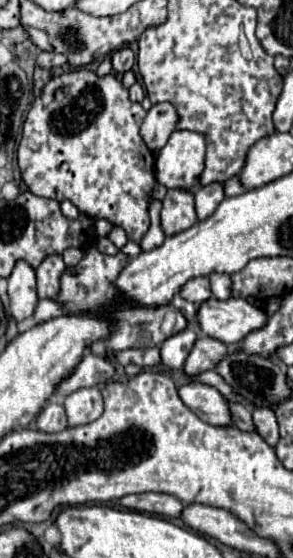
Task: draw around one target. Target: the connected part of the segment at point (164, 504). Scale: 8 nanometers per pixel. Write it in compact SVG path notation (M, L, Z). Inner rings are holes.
M139 493L139 495L125 495L123 499L117 499L119 505L141 511L141 513L155 513L165 517L179 517L183 503L175 499L173 495L165 493Z

